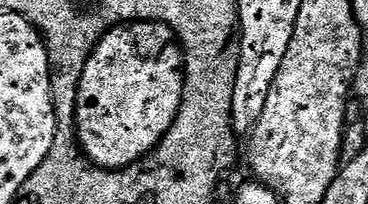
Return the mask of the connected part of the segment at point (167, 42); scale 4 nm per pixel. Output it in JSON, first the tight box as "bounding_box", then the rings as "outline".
{"bounding_box":[76,22,184,170],"outline":[[[126,22],[123,26],[116,26],[101,42],[96,43],[92,55],[86,60],[86,68],[82,72],[78,100],[76,101],[76,136],[80,143],[80,149],[92,161],[93,166],[100,166],[103,170],[126,170],[129,166],[136,165],[163,140],[170,124],[174,124],[178,108],[182,104],[183,87],[184,51],[181,50],[180,43],[176,41],[176,34],[170,27],[161,22]]]}

